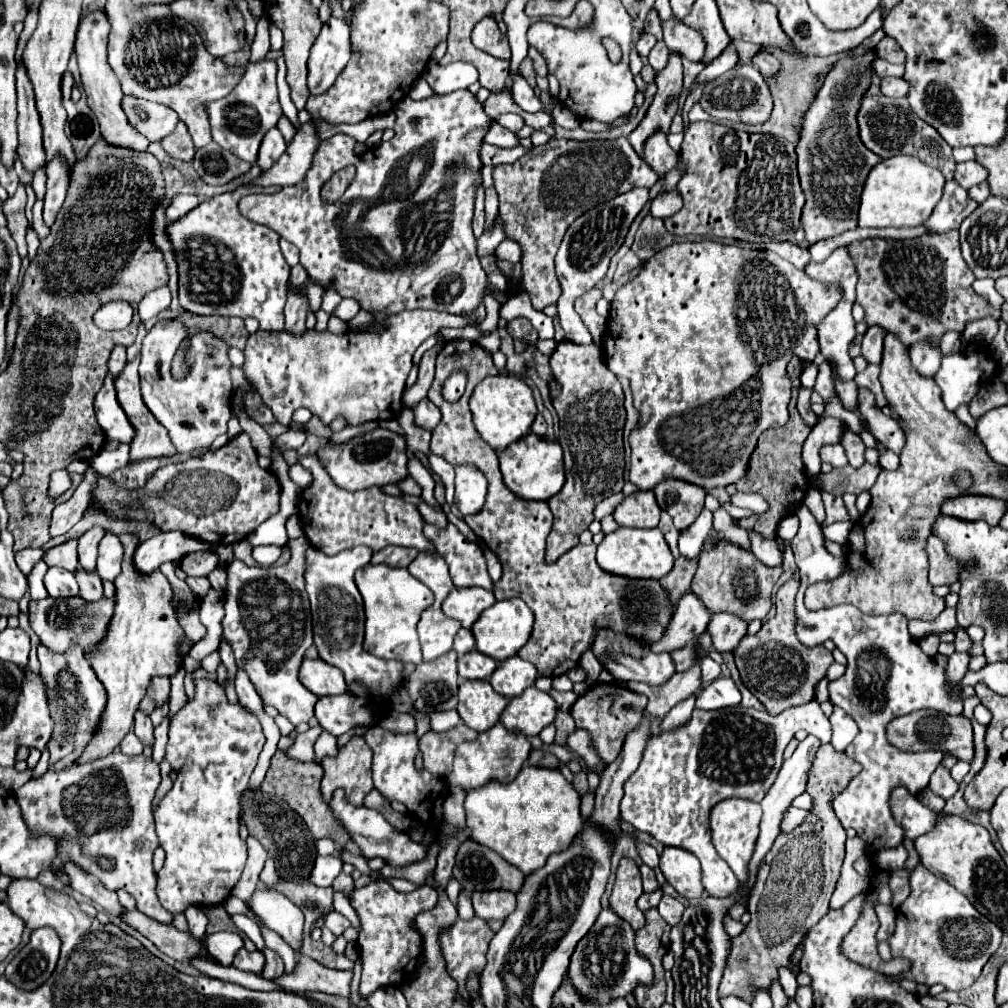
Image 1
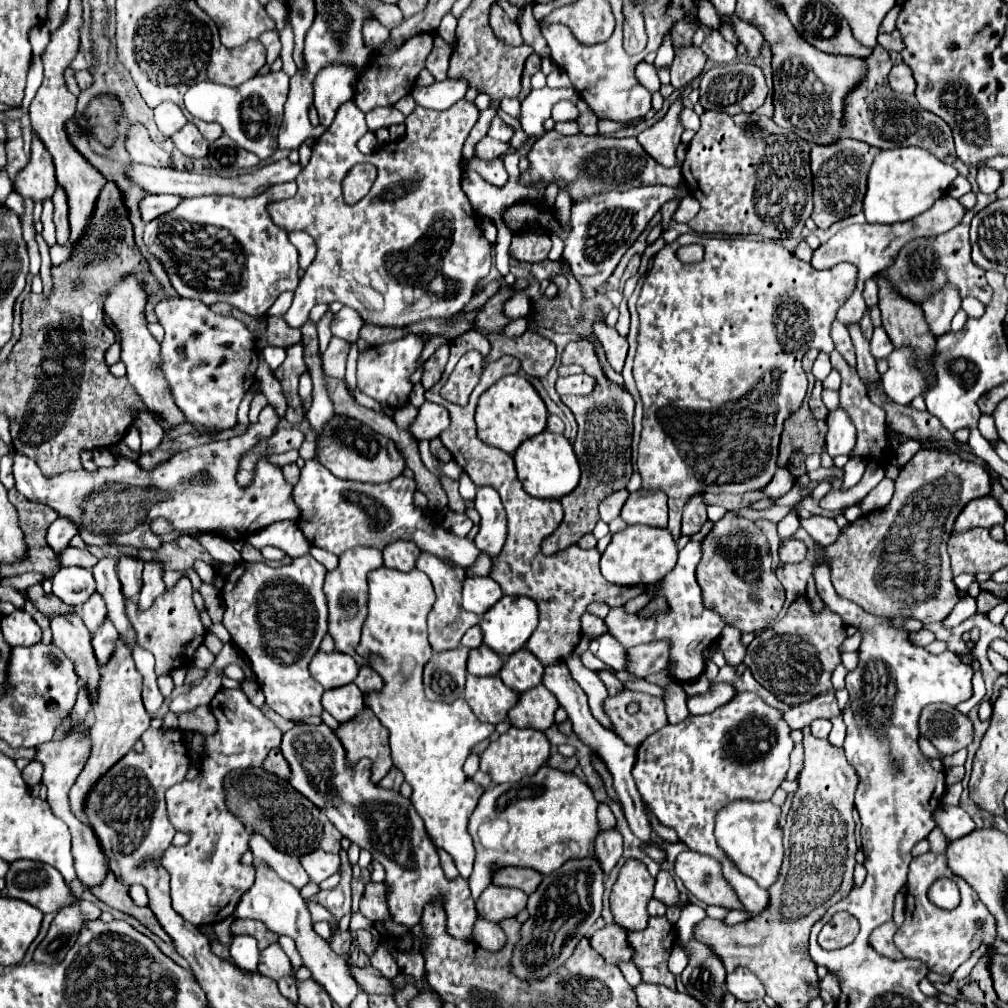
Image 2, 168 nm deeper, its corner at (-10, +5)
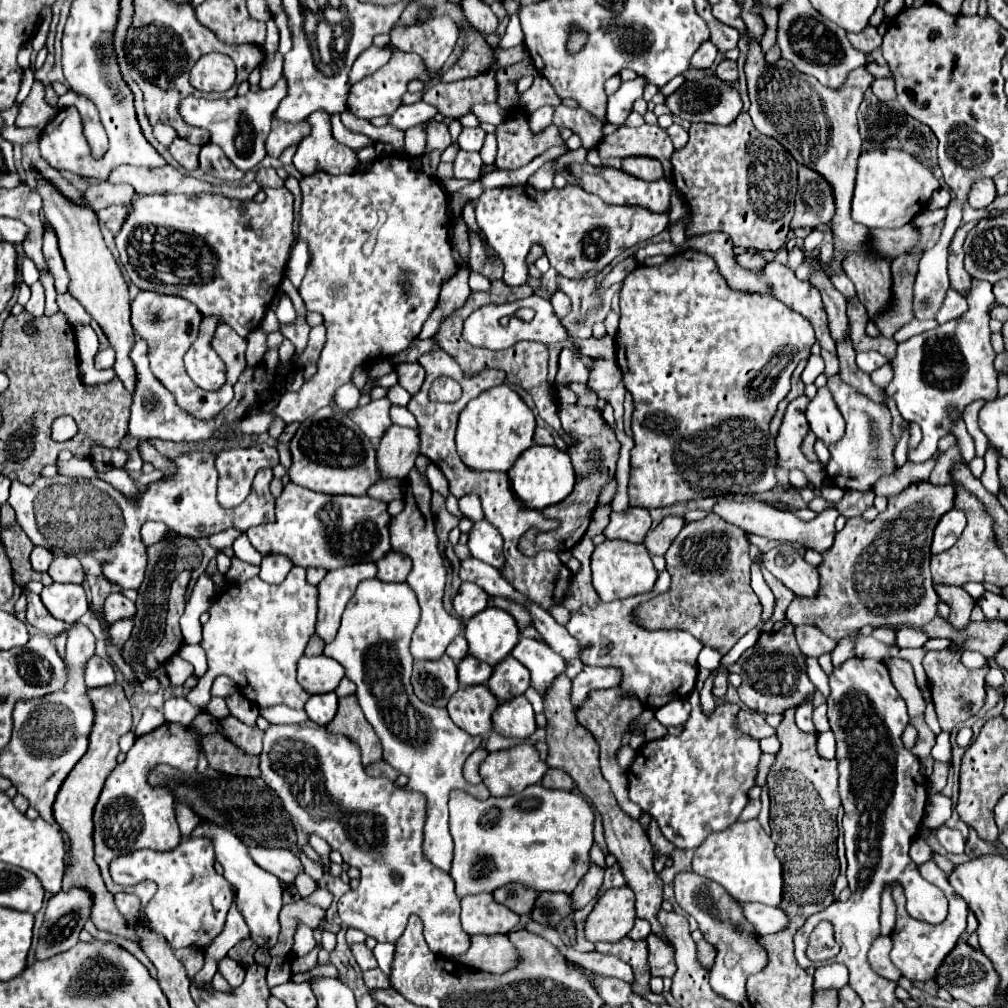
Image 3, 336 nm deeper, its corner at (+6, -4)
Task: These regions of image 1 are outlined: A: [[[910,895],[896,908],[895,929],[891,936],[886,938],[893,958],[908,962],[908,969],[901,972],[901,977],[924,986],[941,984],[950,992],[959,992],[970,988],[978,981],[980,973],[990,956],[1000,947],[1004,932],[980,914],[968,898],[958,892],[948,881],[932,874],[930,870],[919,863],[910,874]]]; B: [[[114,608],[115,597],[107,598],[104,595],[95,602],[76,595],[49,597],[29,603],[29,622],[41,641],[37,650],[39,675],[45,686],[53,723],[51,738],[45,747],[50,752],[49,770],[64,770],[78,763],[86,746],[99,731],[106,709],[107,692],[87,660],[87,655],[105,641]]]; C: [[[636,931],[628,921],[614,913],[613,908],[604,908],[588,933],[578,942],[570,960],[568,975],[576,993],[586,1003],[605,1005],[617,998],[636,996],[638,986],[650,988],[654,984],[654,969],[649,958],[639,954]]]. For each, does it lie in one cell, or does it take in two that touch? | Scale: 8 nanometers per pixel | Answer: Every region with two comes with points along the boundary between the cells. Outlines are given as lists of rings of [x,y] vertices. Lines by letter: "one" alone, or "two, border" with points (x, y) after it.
A: one
B: two, border (41, 643), (56, 653), (63, 653), (72, 646), (78, 646), (86, 655)
C: one

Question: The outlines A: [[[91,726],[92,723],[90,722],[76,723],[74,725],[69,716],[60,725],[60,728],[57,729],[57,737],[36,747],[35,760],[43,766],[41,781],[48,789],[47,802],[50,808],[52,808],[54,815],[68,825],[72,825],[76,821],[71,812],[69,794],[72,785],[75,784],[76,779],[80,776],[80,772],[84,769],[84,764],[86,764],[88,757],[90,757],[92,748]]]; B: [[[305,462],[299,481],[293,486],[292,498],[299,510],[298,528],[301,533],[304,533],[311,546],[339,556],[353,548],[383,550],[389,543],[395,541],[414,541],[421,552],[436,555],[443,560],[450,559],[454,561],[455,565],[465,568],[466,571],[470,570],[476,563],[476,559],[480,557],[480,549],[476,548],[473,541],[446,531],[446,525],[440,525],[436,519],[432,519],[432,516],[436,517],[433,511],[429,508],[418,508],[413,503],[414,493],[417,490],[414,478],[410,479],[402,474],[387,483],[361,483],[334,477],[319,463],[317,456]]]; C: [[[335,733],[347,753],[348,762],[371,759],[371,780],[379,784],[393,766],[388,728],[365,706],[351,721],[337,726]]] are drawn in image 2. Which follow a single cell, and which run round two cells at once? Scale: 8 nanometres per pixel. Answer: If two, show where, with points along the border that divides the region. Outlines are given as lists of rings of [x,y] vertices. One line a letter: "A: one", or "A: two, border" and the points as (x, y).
A: one
B: one
C: one

